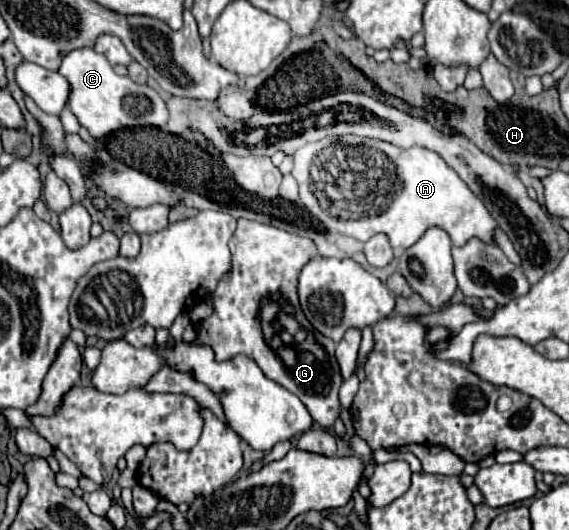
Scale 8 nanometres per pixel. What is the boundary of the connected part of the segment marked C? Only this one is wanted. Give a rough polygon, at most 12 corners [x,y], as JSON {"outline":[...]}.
{"outline":[[91,47],[63,55],[67,107],[93,137],[165,127],[163,99]]}

